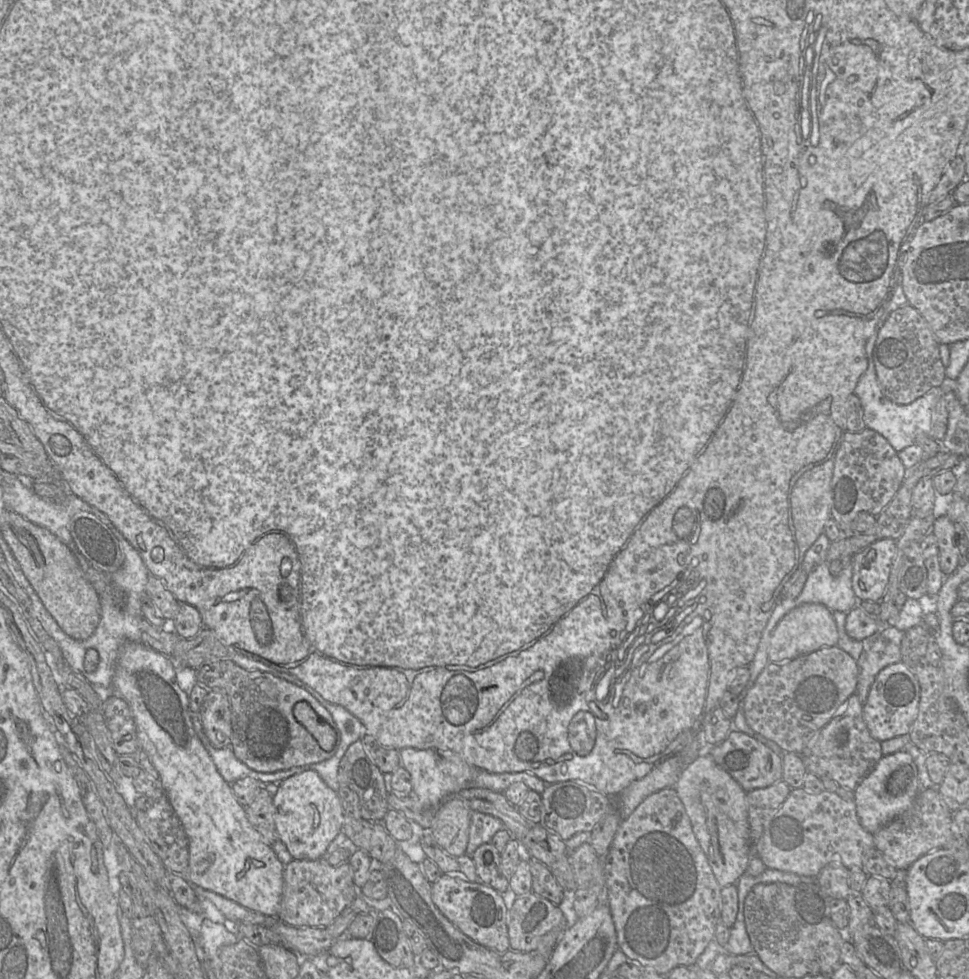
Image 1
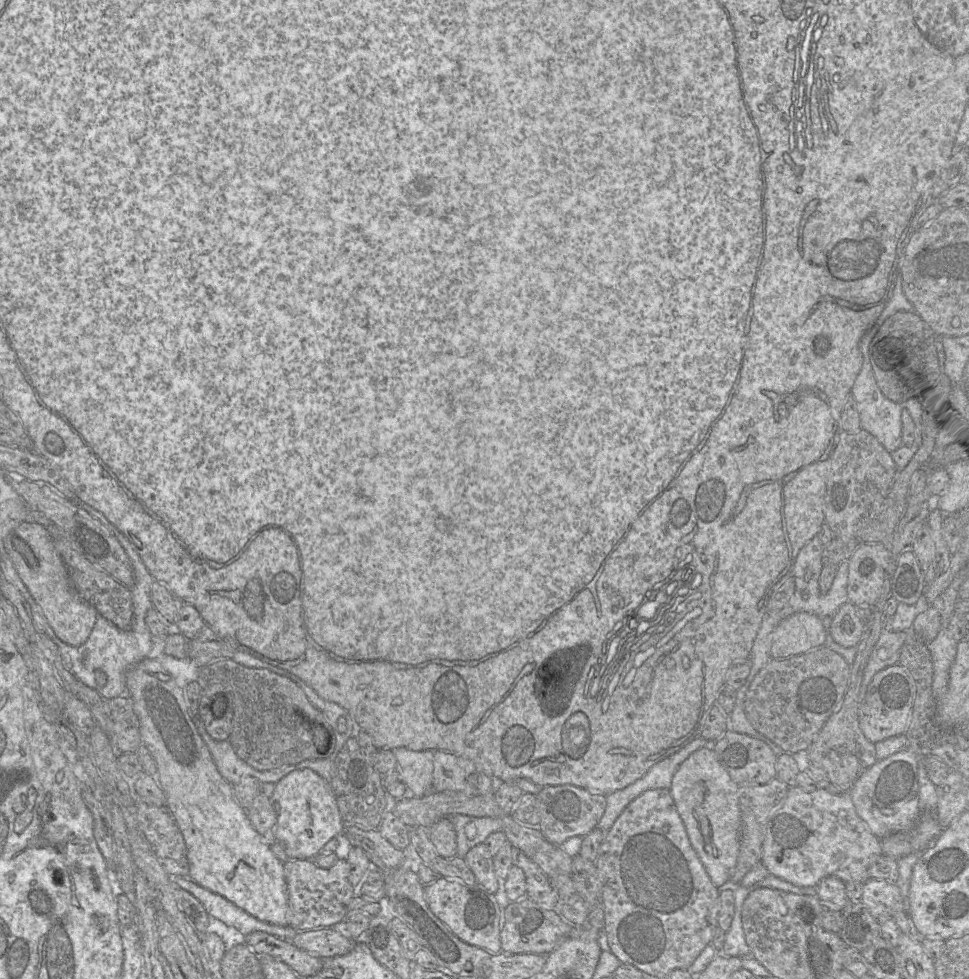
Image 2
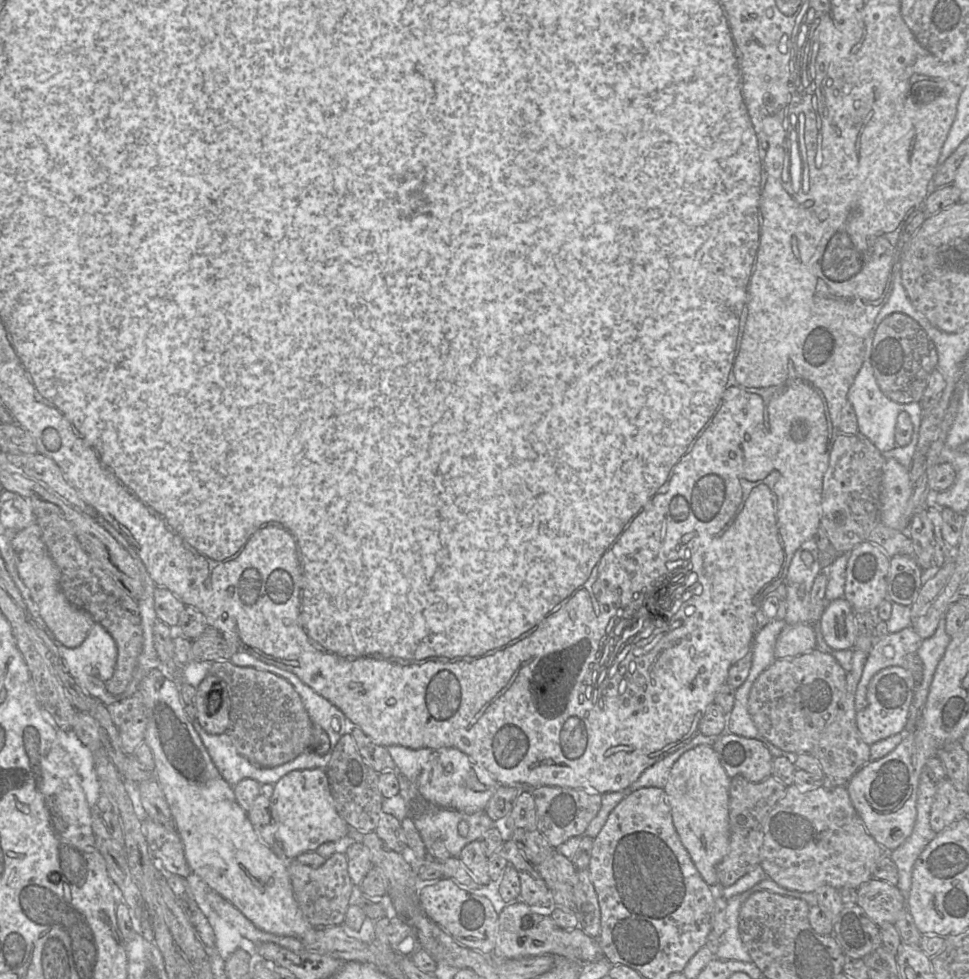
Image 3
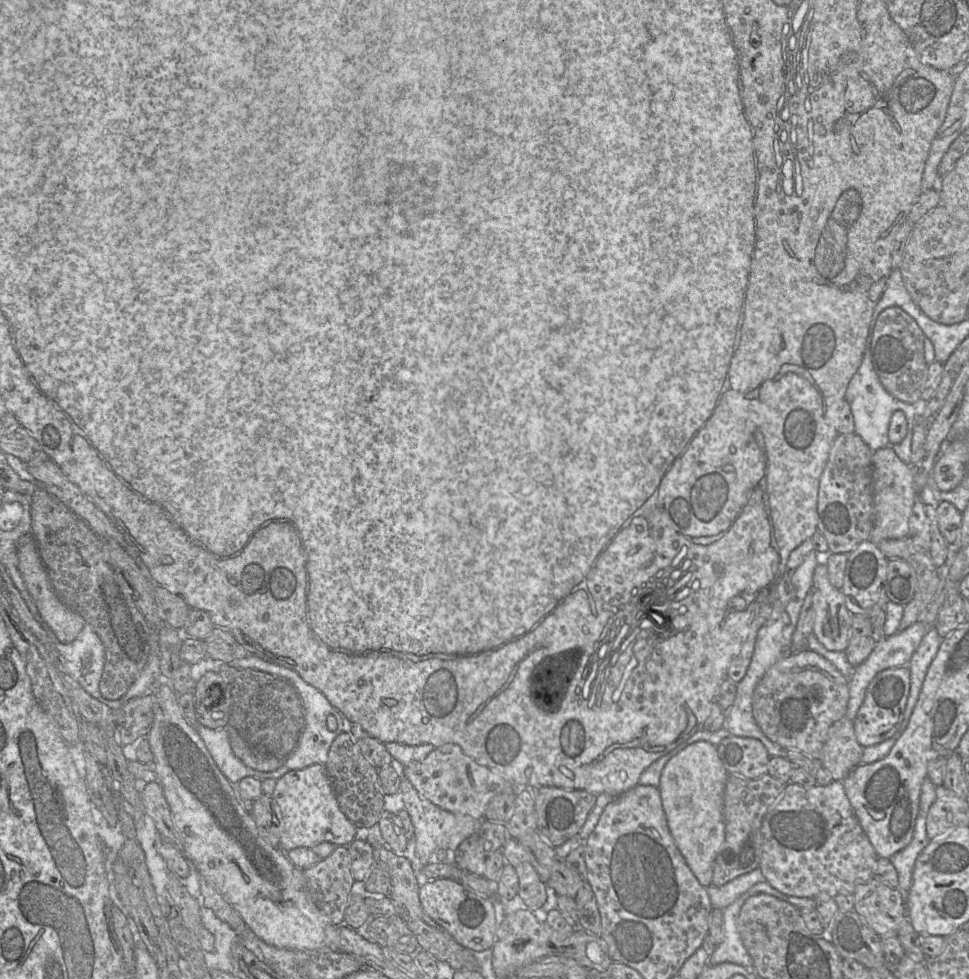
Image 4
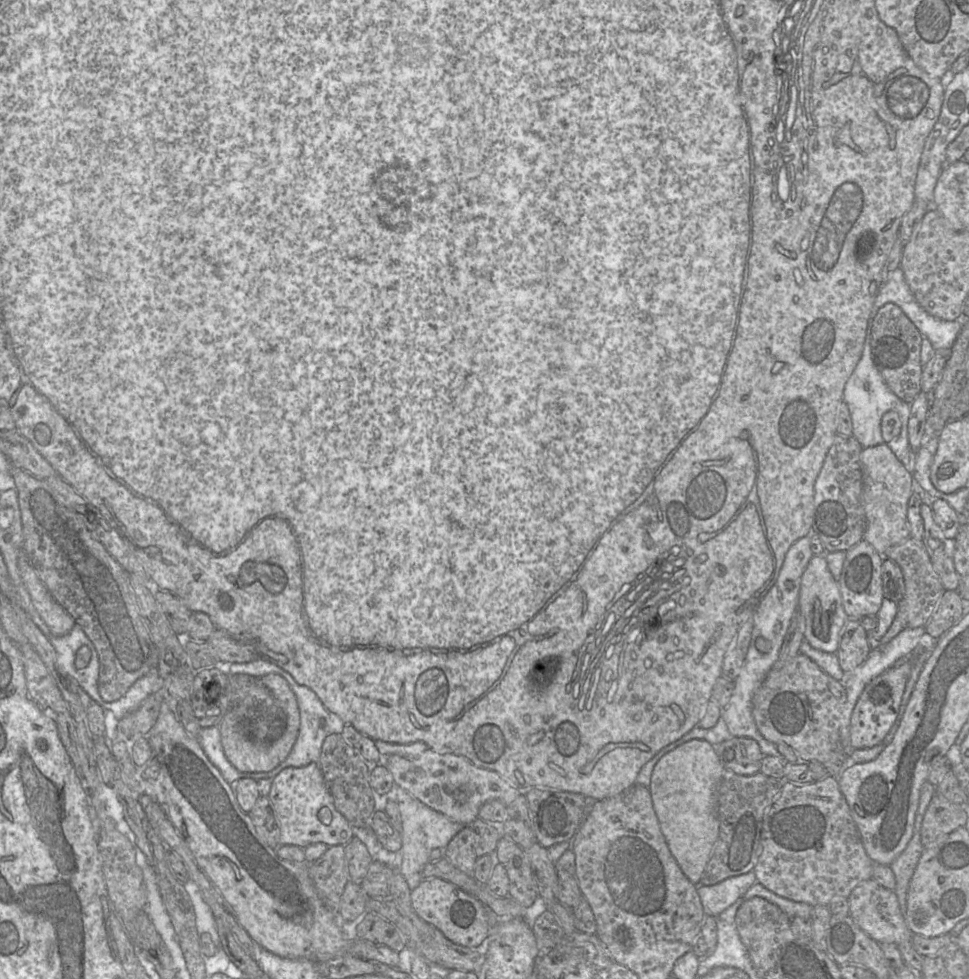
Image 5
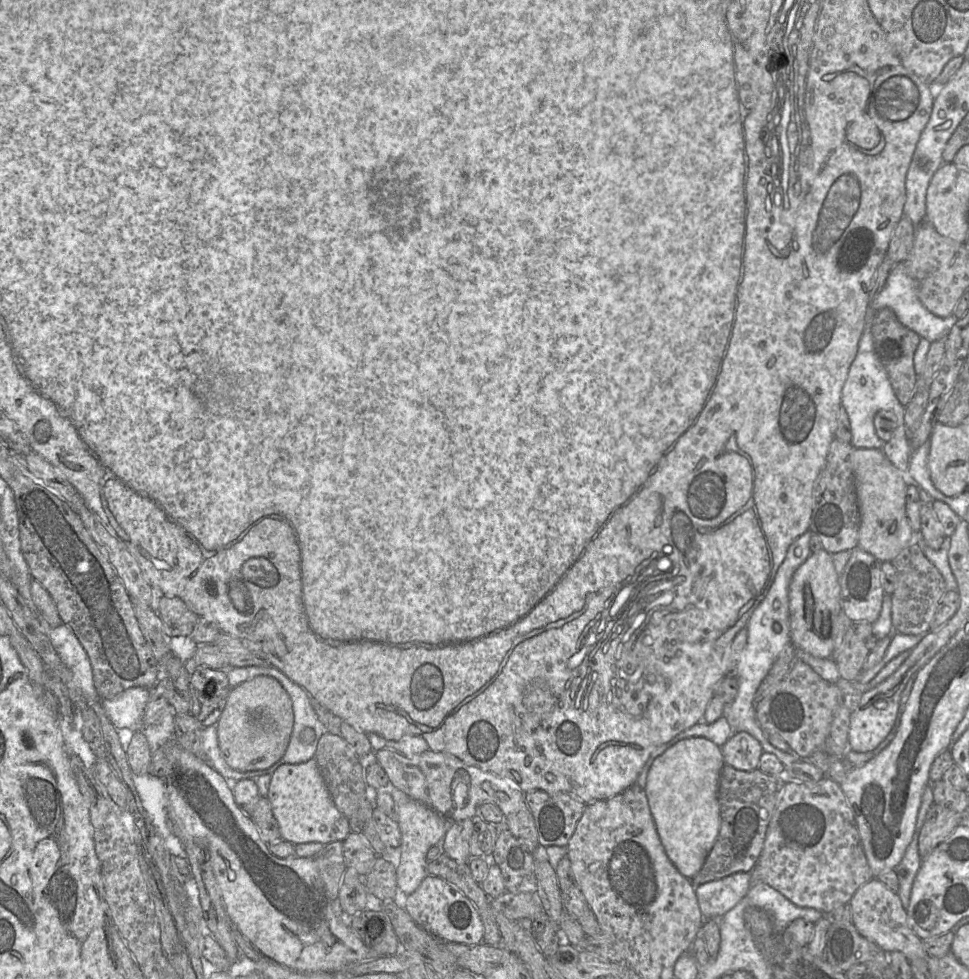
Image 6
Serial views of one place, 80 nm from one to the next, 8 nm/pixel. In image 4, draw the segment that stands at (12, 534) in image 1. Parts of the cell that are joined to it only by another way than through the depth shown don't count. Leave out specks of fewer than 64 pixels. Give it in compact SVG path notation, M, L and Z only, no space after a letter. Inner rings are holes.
M32 534L26 535L20 539L17 546L17 559L18 570L24 585L44 622L61 643L68 644L73 642L85 627L86 622L82 616L63 604L55 594L50 583L48 572L42 562L36 541Z

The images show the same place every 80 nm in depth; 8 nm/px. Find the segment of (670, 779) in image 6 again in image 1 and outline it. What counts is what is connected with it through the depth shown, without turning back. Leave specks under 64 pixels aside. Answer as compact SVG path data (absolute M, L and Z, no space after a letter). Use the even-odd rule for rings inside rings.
M702 753L681 771L673 787L721 887L736 884L751 859L746 791L711 756Z

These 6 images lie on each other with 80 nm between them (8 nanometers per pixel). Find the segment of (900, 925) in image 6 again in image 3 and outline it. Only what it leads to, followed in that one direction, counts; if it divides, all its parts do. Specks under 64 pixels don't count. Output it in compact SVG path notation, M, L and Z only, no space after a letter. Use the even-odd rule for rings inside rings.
M872 878L857 888L857 905L878 926L895 923L905 909L905 900L897 886Z

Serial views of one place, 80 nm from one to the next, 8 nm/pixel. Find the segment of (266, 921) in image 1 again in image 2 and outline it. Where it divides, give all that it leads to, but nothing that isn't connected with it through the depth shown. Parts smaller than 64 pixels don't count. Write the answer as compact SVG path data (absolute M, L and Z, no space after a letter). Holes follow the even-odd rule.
M172 876L172 880L177 887L188 891L197 898L209 915L236 928L243 935L248 935L255 931L263 931L282 940L292 942L296 933L300 931L289 925L280 926L259 920L221 895L202 887L190 877Z

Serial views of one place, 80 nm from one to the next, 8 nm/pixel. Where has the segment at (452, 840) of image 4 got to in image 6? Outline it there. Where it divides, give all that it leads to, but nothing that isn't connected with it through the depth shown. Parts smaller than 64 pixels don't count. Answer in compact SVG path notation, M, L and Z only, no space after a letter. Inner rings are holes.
M391 786L391 793L396 803L396 821L401 833L401 845L396 849L399 851L399 856L395 859L397 886L401 895L410 895L427 876L428 850L443 840L450 822L435 810L409 798L393 786Z

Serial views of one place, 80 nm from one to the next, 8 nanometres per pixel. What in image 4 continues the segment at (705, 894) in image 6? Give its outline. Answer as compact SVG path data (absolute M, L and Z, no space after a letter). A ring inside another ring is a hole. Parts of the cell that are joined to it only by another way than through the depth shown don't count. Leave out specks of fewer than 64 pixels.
M758 868L727 882L722 886L705 887L713 908L725 909L756 883L764 881Z

